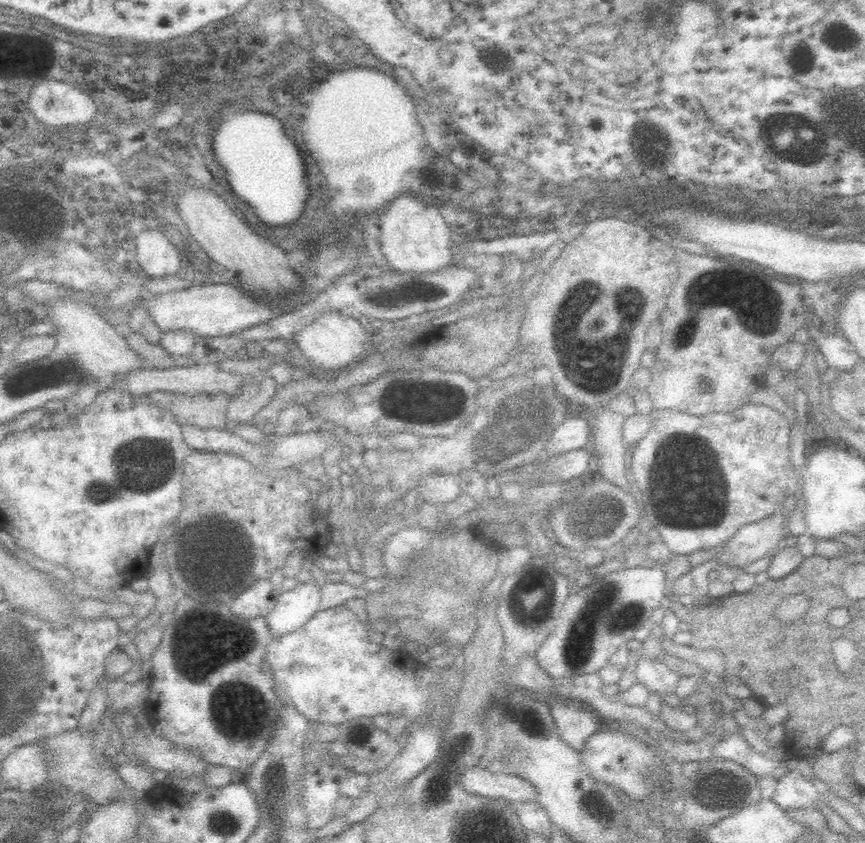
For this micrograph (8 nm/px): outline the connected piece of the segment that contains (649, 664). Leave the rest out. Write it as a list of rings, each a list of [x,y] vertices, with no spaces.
[[[640,658],[636,668],[638,680],[650,690],[650,692],[674,692],[678,684],[678,674],[672,672],[666,664],[654,662],[648,658]]]

